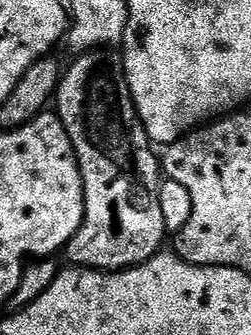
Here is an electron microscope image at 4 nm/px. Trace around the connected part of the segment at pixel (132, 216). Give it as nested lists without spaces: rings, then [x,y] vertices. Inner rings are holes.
[[[104,48],[91,49],[77,55],[70,65],[62,72],[61,80],[57,86],[55,94],[55,112],[60,117],[63,127],[67,131],[67,135],[73,144],[73,150],[77,156],[79,163],[79,171],[83,179],[83,195],[85,196],[85,214],[83,215],[83,223],[79,227],[79,231],[68,241],[63,250],[63,257],[66,257],[70,266],[79,269],[96,269],[103,273],[120,273],[122,269],[134,269],[137,265],[144,265],[146,261],[150,261],[156,253],[162,252],[165,241],[165,209],[161,206],[161,181],[163,182],[163,165],[157,157],[152,153],[151,142],[147,131],[143,127],[143,123],[137,114],[137,108],[133,102],[133,96],[129,90],[129,84],[125,78],[125,66],[122,58],[113,54],[113,51],[106,51]]]

